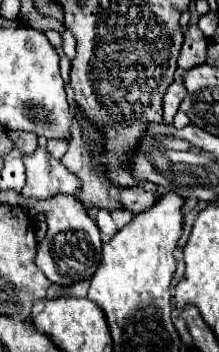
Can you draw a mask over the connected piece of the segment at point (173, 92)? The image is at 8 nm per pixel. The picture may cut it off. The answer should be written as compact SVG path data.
M175 77L173 85L169 85L169 89L163 95L163 123L167 125L173 123L173 117L179 111L183 95L185 95L185 89L181 89L181 77Z

